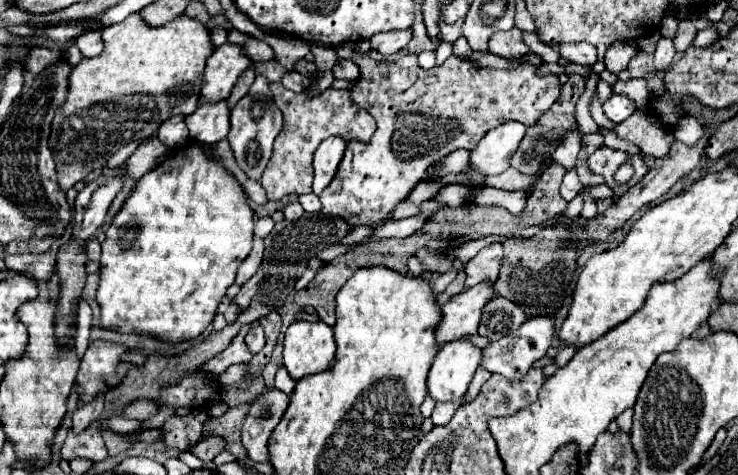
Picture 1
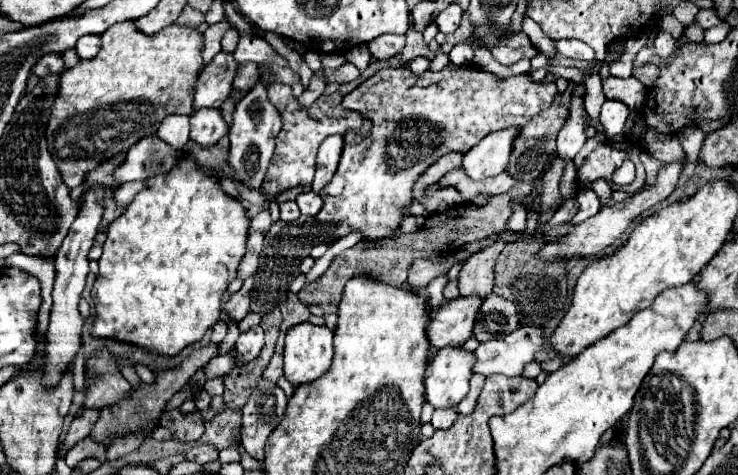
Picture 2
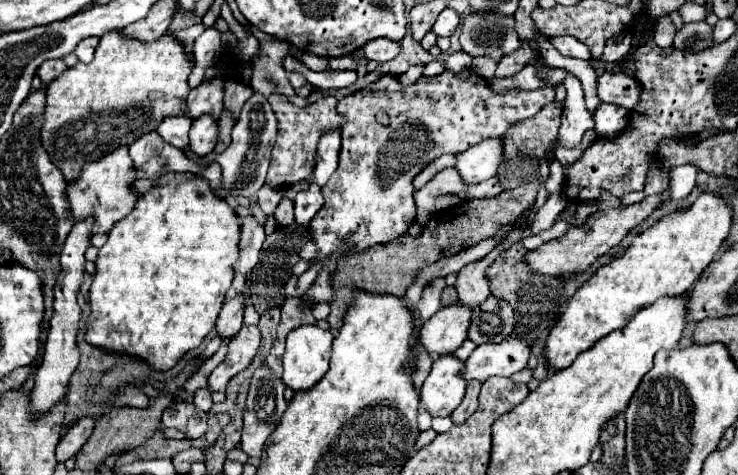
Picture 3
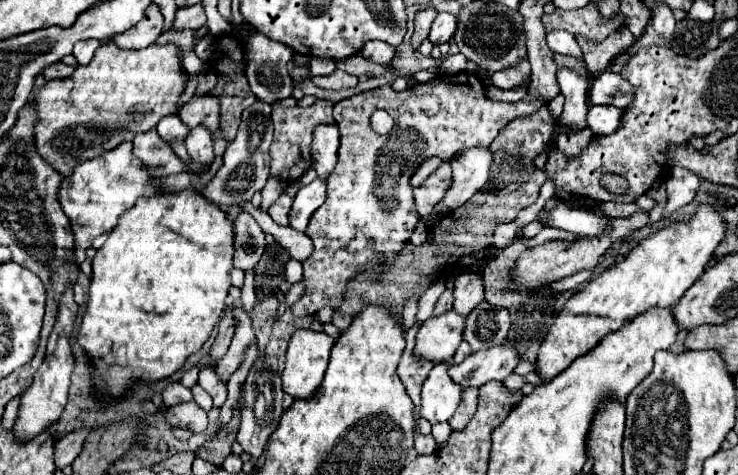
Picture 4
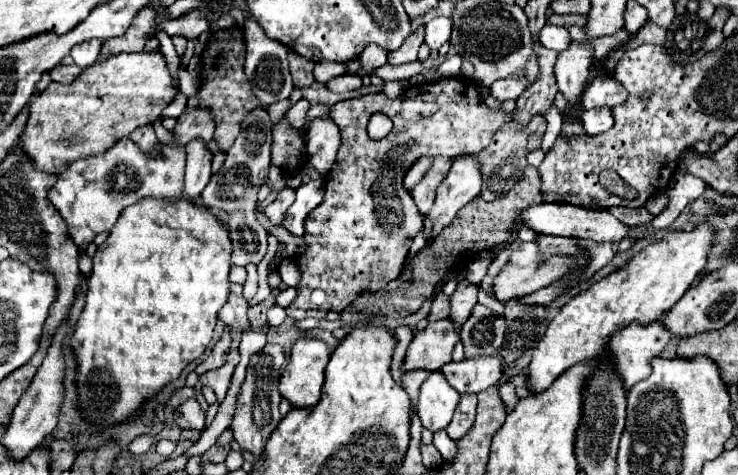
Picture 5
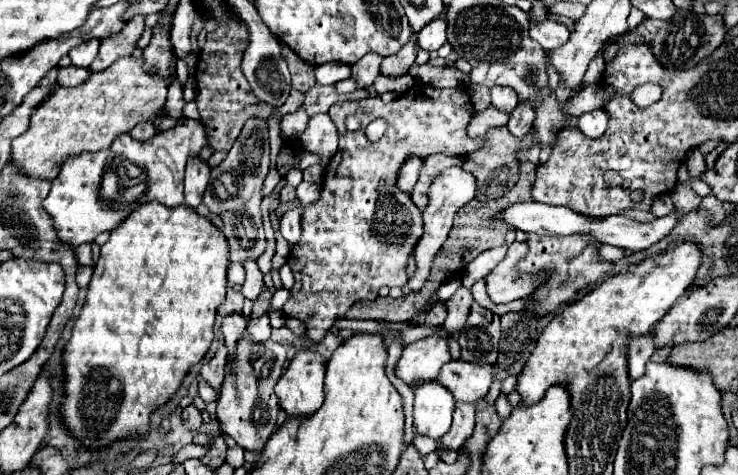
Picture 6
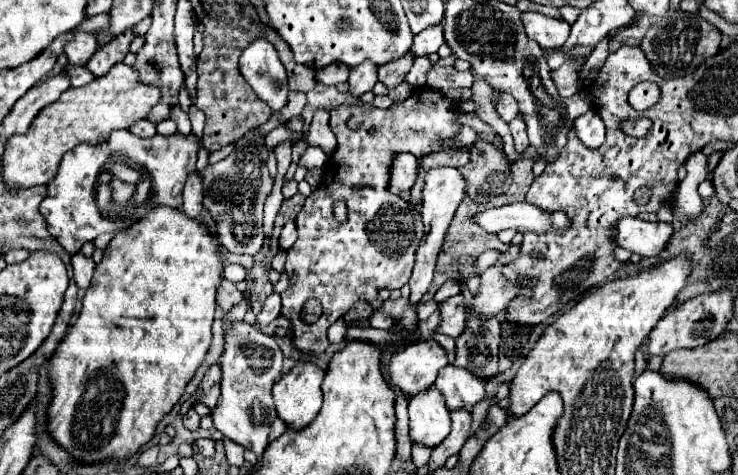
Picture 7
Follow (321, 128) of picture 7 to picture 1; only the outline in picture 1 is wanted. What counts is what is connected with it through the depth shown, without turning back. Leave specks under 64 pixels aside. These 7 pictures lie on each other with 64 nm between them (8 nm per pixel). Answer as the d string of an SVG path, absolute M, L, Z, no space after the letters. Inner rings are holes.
M332 136L320 144L314 156L314 194L320 194L332 182L332 176L336 174L344 152L346 142L338 136Z

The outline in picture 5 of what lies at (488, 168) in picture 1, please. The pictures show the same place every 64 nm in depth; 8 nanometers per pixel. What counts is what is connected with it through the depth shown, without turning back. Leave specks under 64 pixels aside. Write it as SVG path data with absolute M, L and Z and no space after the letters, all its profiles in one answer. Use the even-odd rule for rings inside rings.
M458 156L458 158L454 158L454 164L452 164L446 180L436 190L436 202L434 202L432 210L424 216L426 242L434 240L440 234L440 230L452 222L456 212L462 206L466 206L472 198L476 198L480 194L480 190L482 190L482 168L480 168L480 162L476 160L476 156Z

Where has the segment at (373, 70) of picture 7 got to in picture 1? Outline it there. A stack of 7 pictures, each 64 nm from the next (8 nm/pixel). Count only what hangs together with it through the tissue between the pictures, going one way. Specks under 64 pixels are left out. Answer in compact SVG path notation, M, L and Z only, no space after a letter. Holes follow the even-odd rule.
M406 28L406 30L396 30L396 32L378 32L376 36L370 38L370 42L372 42L372 48L388 56L406 48L410 38L412 38L412 28Z

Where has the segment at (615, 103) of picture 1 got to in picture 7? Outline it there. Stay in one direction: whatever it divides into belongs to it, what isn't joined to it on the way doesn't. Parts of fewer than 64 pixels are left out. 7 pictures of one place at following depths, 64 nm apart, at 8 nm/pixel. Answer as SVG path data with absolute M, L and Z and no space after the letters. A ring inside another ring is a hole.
M590 110L590 112L582 114L582 116L578 116L578 120L574 122L574 128L576 128L578 138L588 148L598 148L604 142L606 128L604 128L604 122L600 120L600 114L598 112L592 112Z

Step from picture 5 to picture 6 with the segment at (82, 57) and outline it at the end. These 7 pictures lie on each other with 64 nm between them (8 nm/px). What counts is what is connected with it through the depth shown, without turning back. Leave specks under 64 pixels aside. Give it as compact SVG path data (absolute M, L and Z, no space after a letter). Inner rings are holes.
M86 40L80 46L72 48L68 56L70 56L70 60L72 60L74 66L88 68L94 62L94 58L98 56L98 46L100 46L100 40Z

